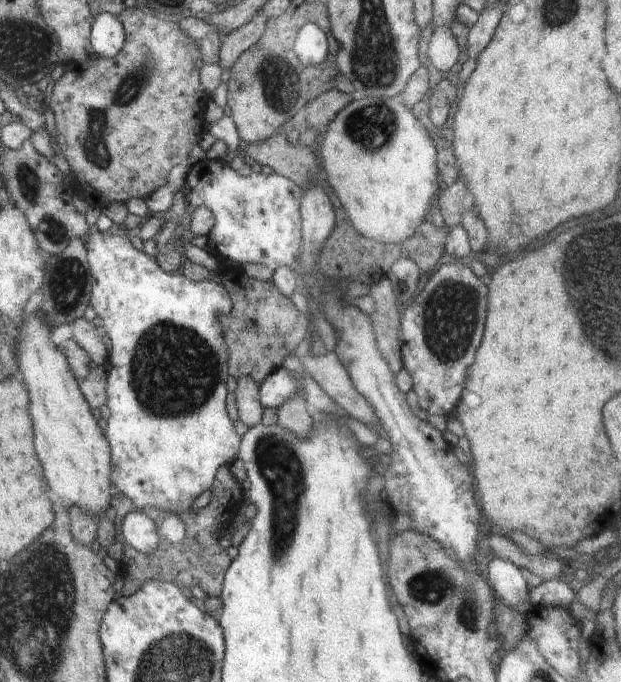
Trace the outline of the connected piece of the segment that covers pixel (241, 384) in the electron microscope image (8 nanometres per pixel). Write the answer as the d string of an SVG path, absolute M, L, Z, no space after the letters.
M242 376L238 378L234 392L239 419L248 428L260 423L264 409L260 402L259 385L252 378Z

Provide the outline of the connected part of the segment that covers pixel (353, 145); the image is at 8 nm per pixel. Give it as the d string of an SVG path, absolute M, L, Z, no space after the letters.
M361 95L350 101L348 106L338 112L338 116L327 125L328 130L323 136L321 146L316 147L320 159L320 169L325 181L330 185L333 193L336 194L344 210L346 210L352 228L360 235L374 238L374 240L382 240L382 242L386 242L386 245L398 244L398 242L404 242L404 240L410 238L416 230L419 230L418 226L426 220L426 210L428 210L428 206L432 206L436 202L442 186L436 167L436 141L426 130L423 123L411 113L411 109L405 105L400 97L366 97Z

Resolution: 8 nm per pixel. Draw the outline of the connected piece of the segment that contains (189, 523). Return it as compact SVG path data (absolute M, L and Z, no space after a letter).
M229 465L221 466L218 469L215 480L215 493L208 505L196 510L197 512L193 510L182 510L182 512L177 514L185 525L183 541L178 545L166 544L166 538L160 532L160 542L165 545L163 552L150 555L142 554L142 552L134 550L134 548L126 542L122 532L124 517L128 513L136 510L134 503L128 496L124 496L120 491L112 496L110 498L110 505L114 512L113 519L116 529L115 541L121 542L124 548L124 556L121 561L124 561L124 558L128 556L128 558L134 560L136 568L140 568L143 574L145 574L148 568L150 568L150 570L156 570L156 568L158 568L156 572L161 573L164 571L165 579L179 587L200 586L208 597L221 596L223 580L227 568L233 560L230 559L228 551L220 546L220 532L232 530L234 527L232 510L236 510L236 508L240 506L240 498L244 498L245 495L242 495L242 489L241 492L235 492L240 489L240 486L237 478L230 471Z

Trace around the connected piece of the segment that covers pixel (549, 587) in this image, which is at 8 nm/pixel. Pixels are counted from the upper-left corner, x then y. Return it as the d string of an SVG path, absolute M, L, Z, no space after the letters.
M561 579L548 580L530 588L530 601L534 606L550 606L550 608L568 609L576 600L576 593L569 583Z

